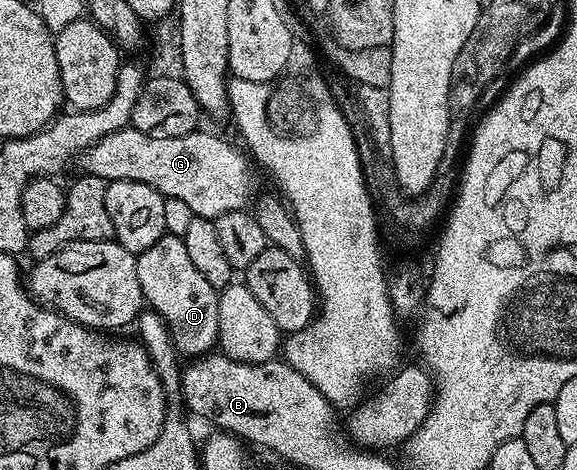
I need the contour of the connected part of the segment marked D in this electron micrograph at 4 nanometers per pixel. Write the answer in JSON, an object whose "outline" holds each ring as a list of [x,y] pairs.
{"outline":[[[165,233],[137,259],[136,276],[140,276],[145,305],[165,320],[179,355],[187,354],[187,359],[193,360],[211,353],[217,347],[220,332],[219,291],[192,264],[184,240]]]}

